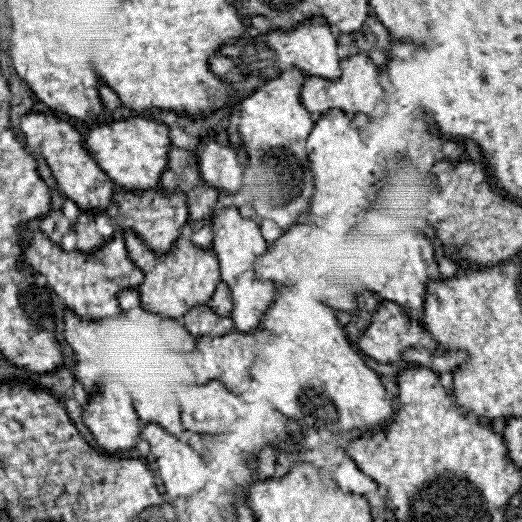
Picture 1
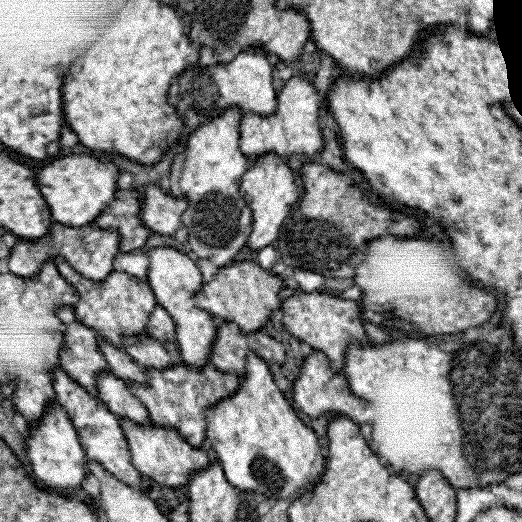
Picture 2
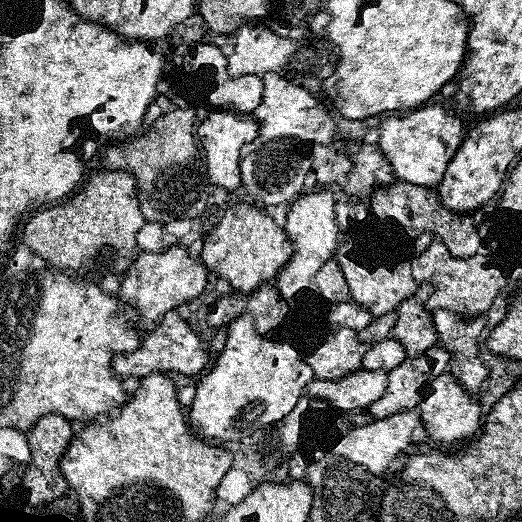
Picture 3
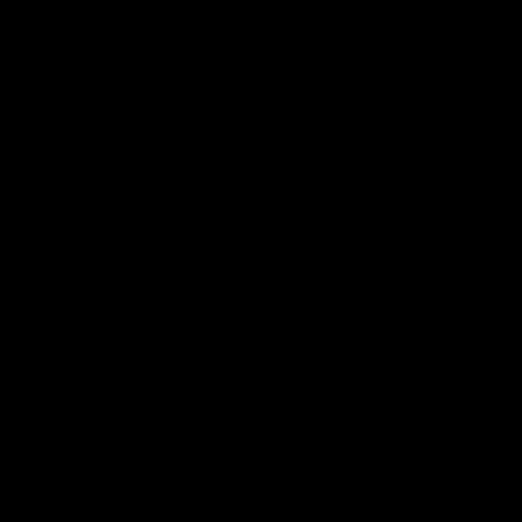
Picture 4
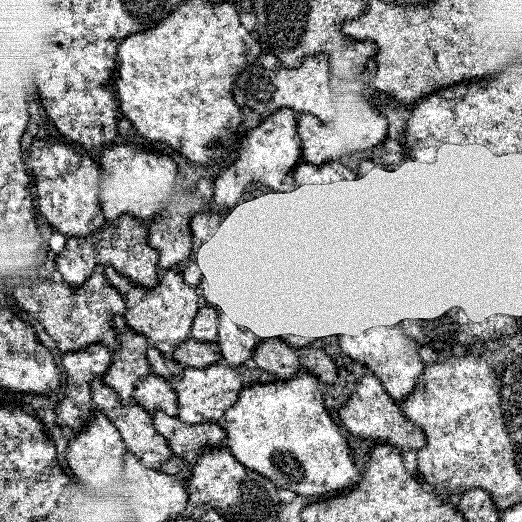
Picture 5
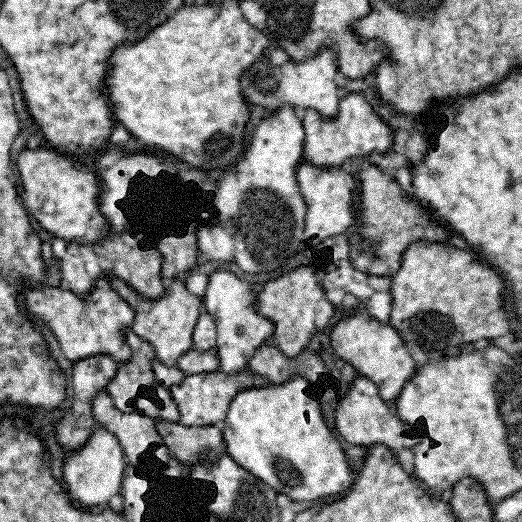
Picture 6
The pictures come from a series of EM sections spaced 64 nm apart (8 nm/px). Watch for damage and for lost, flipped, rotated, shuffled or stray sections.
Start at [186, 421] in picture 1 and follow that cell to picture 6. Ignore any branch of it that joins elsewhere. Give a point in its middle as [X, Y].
[191, 446]

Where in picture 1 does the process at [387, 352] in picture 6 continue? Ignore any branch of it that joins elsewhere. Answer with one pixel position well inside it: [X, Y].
[397, 267]

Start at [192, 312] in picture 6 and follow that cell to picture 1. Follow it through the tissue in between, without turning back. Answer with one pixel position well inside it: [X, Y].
[173, 284]

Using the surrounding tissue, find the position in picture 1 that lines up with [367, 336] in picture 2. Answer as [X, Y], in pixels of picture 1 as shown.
[444, 282]

